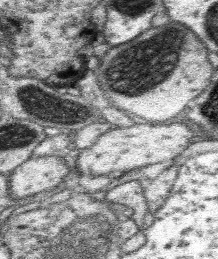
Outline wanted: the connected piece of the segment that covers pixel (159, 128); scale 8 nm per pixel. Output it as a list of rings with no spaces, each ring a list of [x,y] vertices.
[[[137,120],[133,126],[115,127],[99,135],[93,146],[80,152],[76,160],[77,170],[81,175],[107,176],[111,172],[125,173],[141,166],[173,160],[189,146],[191,138],[193,131],[183,123],[149,123]]]

